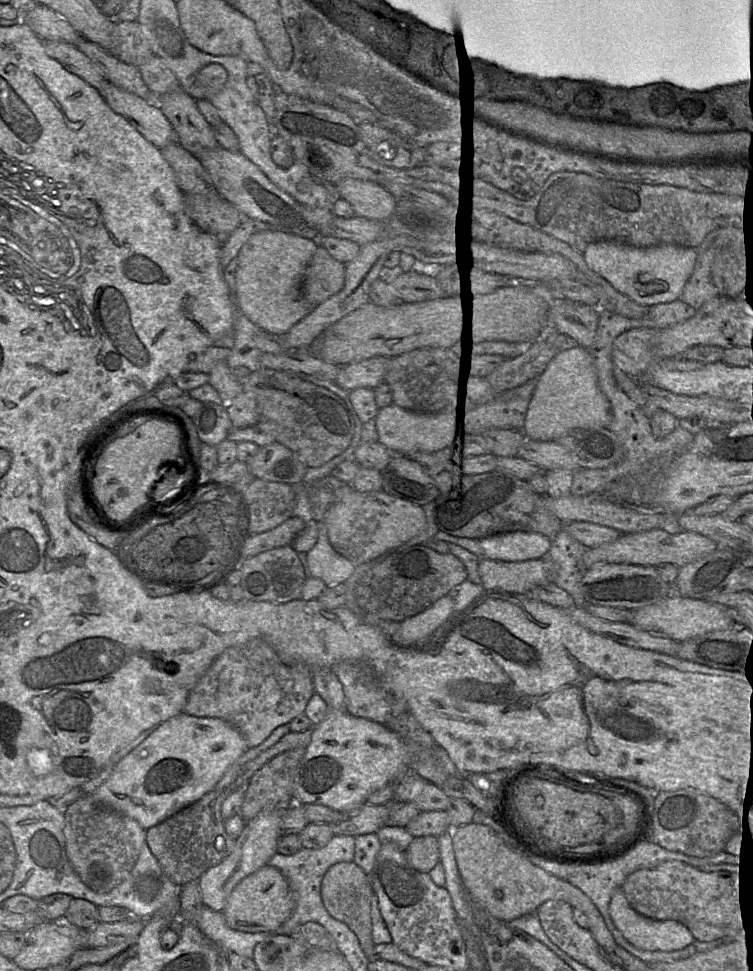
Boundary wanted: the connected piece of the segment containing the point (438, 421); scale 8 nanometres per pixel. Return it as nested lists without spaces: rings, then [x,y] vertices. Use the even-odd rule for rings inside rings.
[[[391,403],[378,410],[374,418],[378,432],[377,441],[393,455],[406,457],[417,451],[437,451],[444,448],[460,431],[462,414],[459,403],[436,414],[416,413]]]

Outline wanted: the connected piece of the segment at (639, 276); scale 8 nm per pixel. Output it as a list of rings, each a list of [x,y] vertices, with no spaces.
[[[619,241],[590,243],[583,252],[583,259],[592,271],[608,281],[617,291],[643,306],[678,299],[694,270],[696,258],[697,250],[692,247],[634,247]]]

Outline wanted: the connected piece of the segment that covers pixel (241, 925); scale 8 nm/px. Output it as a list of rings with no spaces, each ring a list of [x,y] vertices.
[[[266,865],[243,879],[229,896],[223,914],[234,930],[248,933],[273,933],[292,915],[295,895],[284,875]]]

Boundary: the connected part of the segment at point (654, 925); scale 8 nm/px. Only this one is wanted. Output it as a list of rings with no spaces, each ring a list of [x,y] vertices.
[[[621,889],[615,890],[609,907],[609,915],[614,927],[635,948],[649,951],[680,950],[691,944],[694,937],[690,930],[675,920],[652,919],[635,911],[628,903]]]

